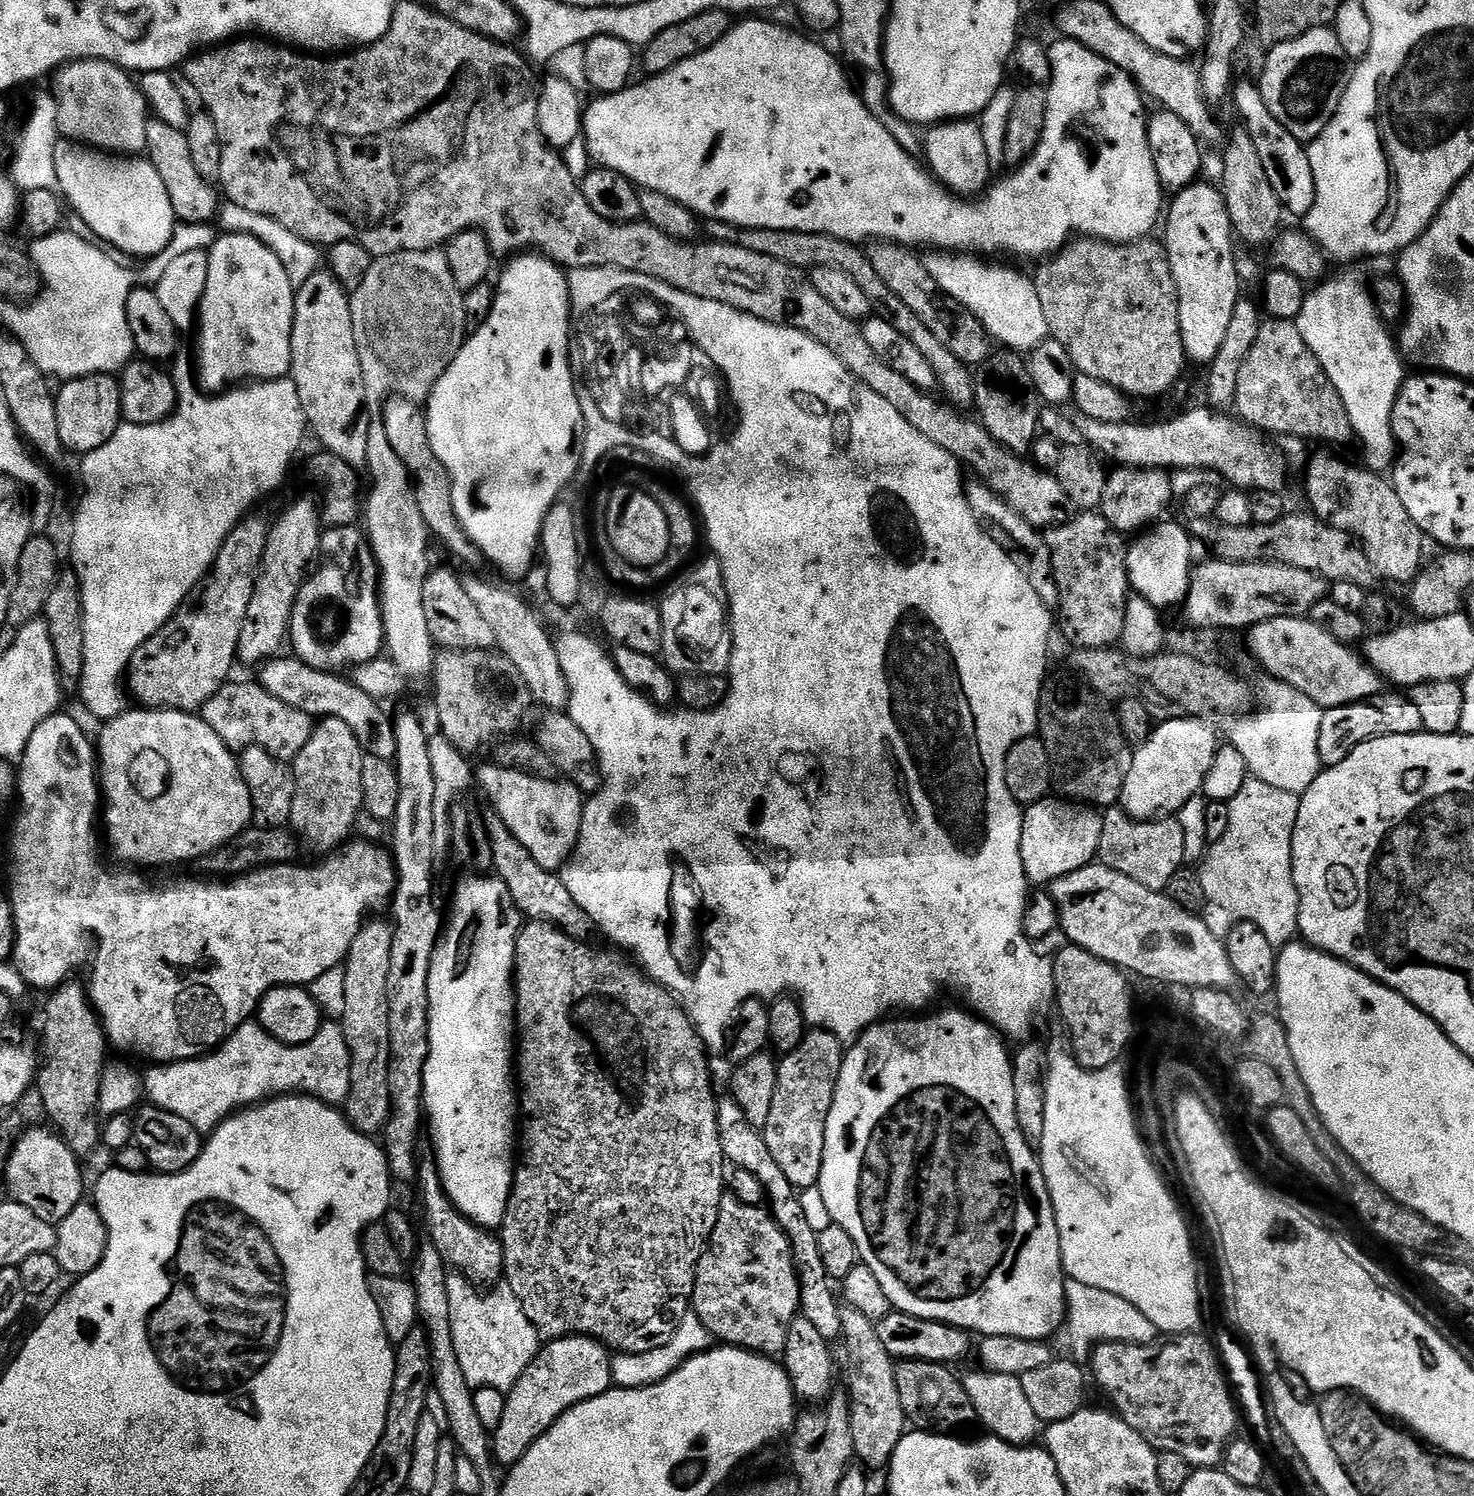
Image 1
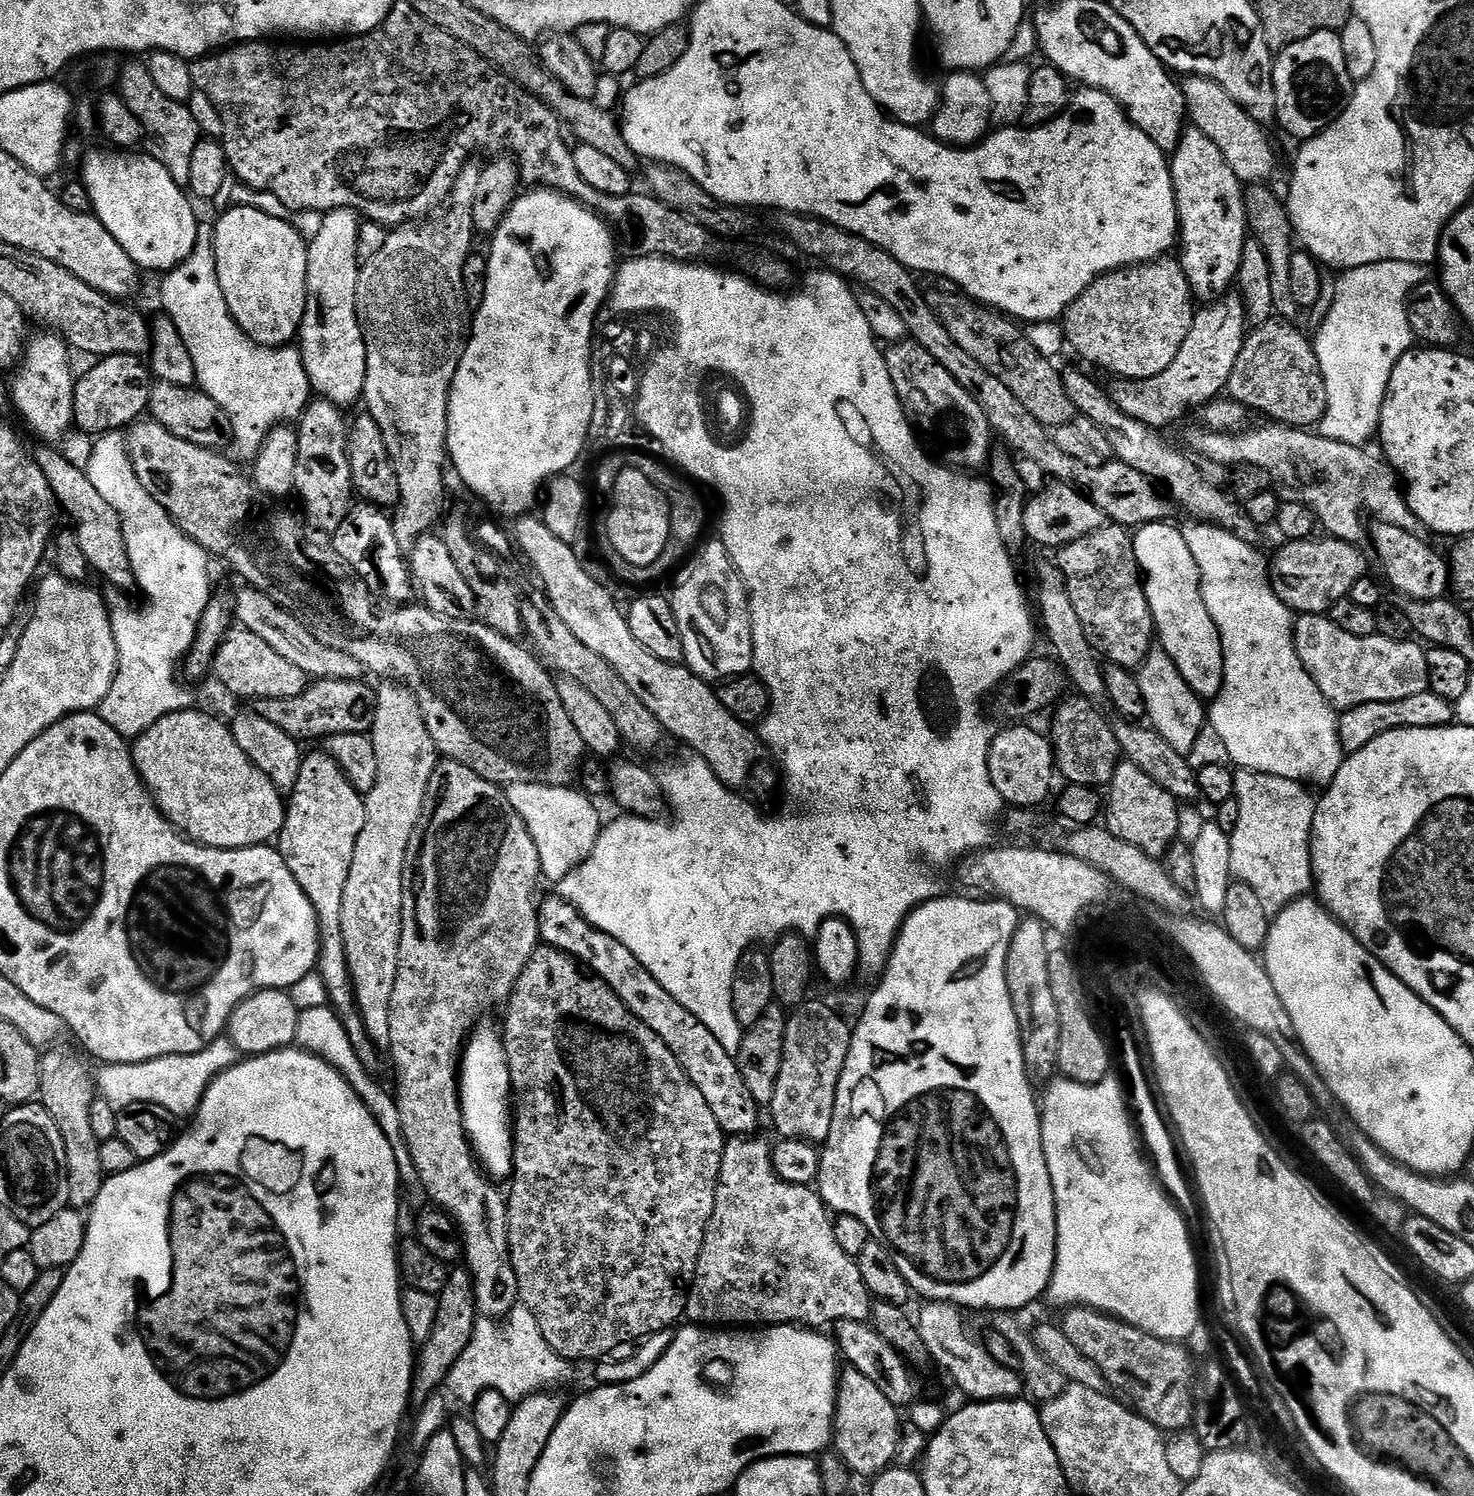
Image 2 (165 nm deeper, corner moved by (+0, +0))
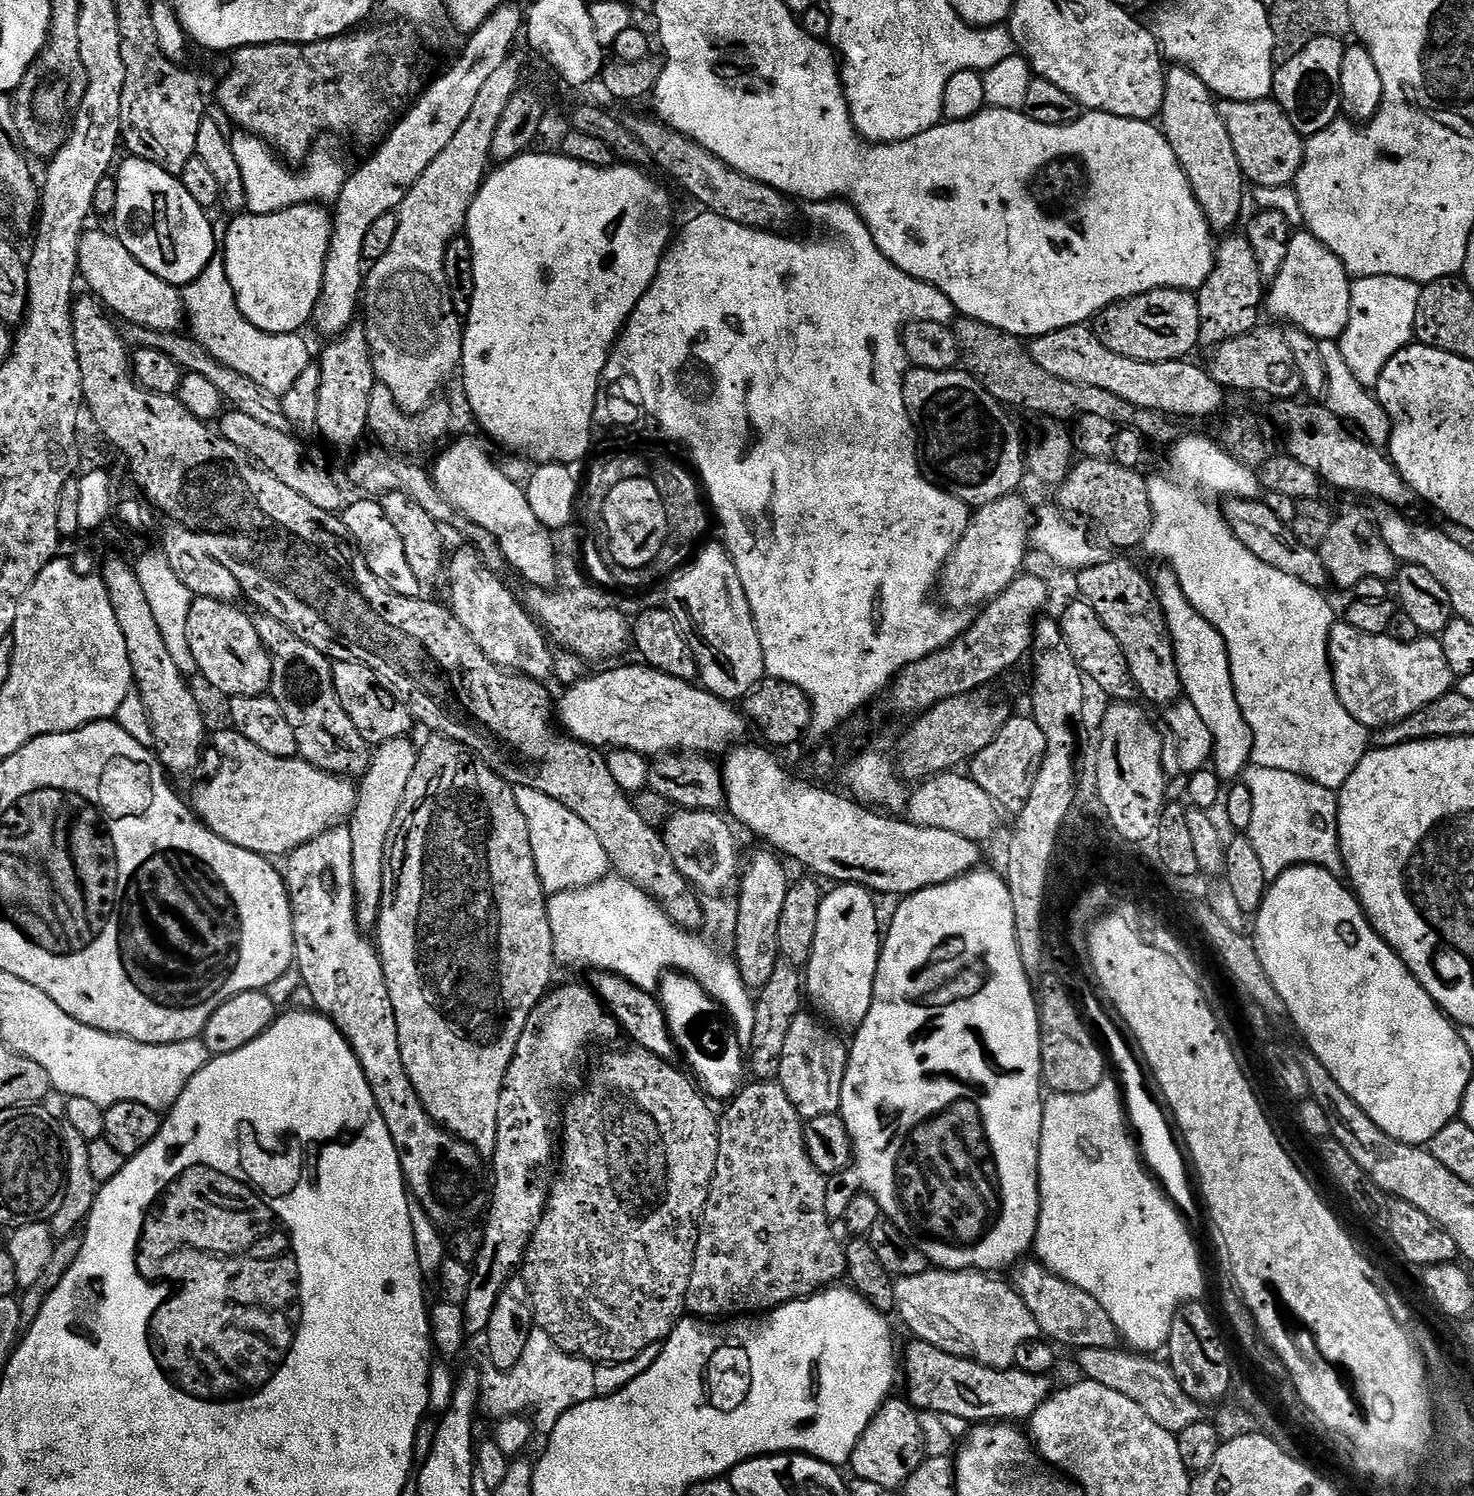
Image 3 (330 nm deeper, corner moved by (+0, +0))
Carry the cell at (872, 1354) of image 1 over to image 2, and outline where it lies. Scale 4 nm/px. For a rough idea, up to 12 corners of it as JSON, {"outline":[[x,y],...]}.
{"outline":[[725,1139],[696,1326],[867,1321],[815,1187]]}

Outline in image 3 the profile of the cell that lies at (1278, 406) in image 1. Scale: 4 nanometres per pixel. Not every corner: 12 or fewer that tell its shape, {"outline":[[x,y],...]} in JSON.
{"outline":[[1278,327],[1215,345],[1206,364],[1225,390],[1290,400],[1302,392]]}

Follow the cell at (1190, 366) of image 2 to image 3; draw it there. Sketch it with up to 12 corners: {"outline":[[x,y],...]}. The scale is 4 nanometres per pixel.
{"outline":[[1247,235],[1215,245],[1198,290],[1200,344],[1261,323],[1266,281]]}

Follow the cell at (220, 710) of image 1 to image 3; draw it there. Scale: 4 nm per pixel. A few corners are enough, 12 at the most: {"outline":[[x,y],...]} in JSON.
{"outline":[[337,660],[342,710],[369,746],[409,735],[414,721],[370,666]]}

